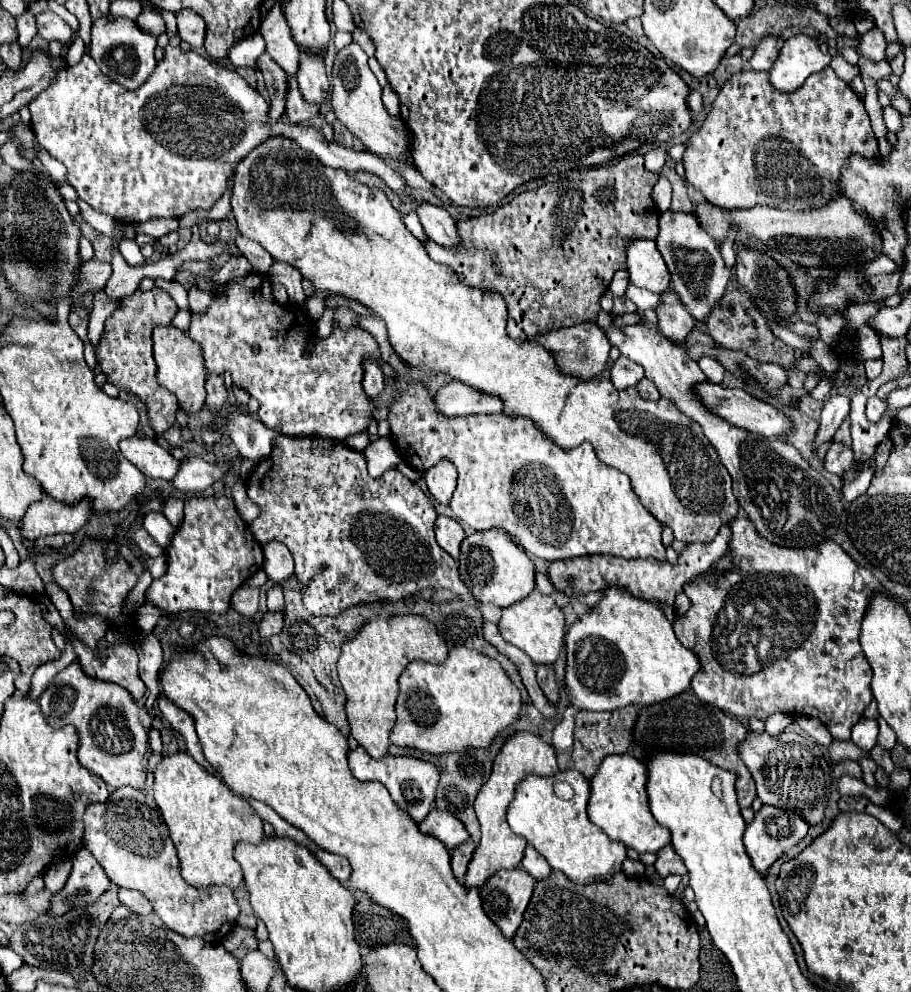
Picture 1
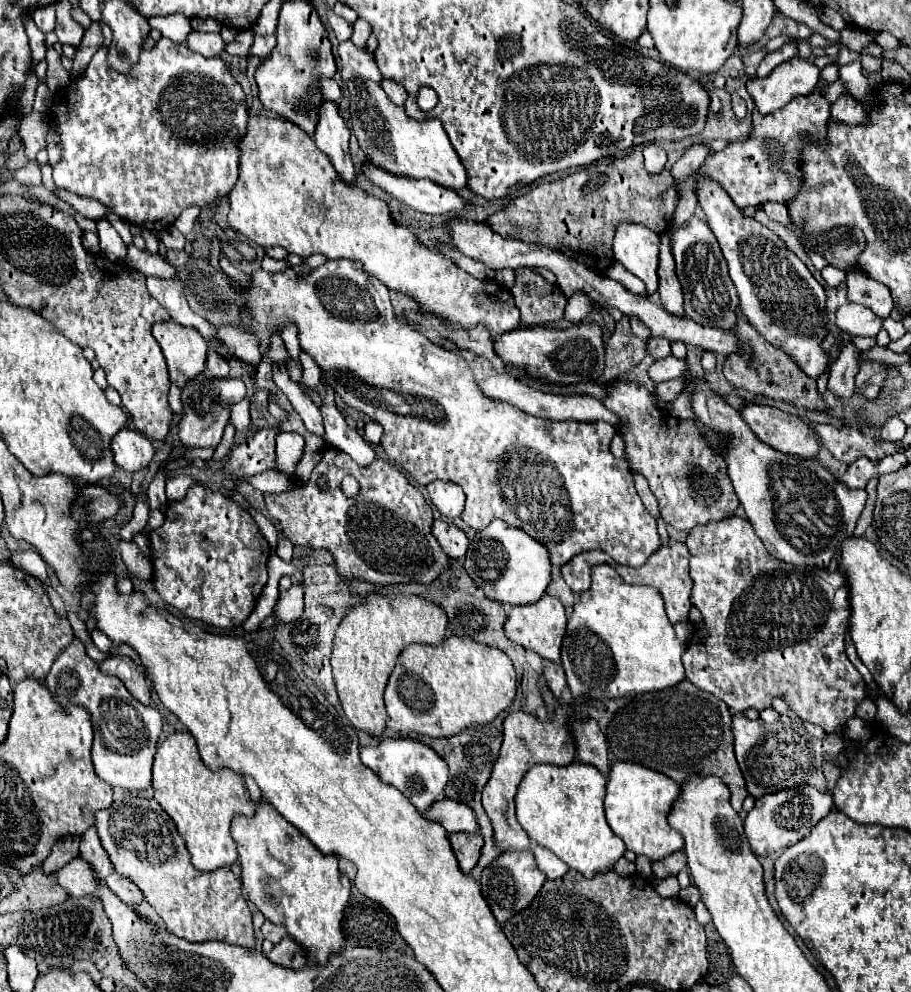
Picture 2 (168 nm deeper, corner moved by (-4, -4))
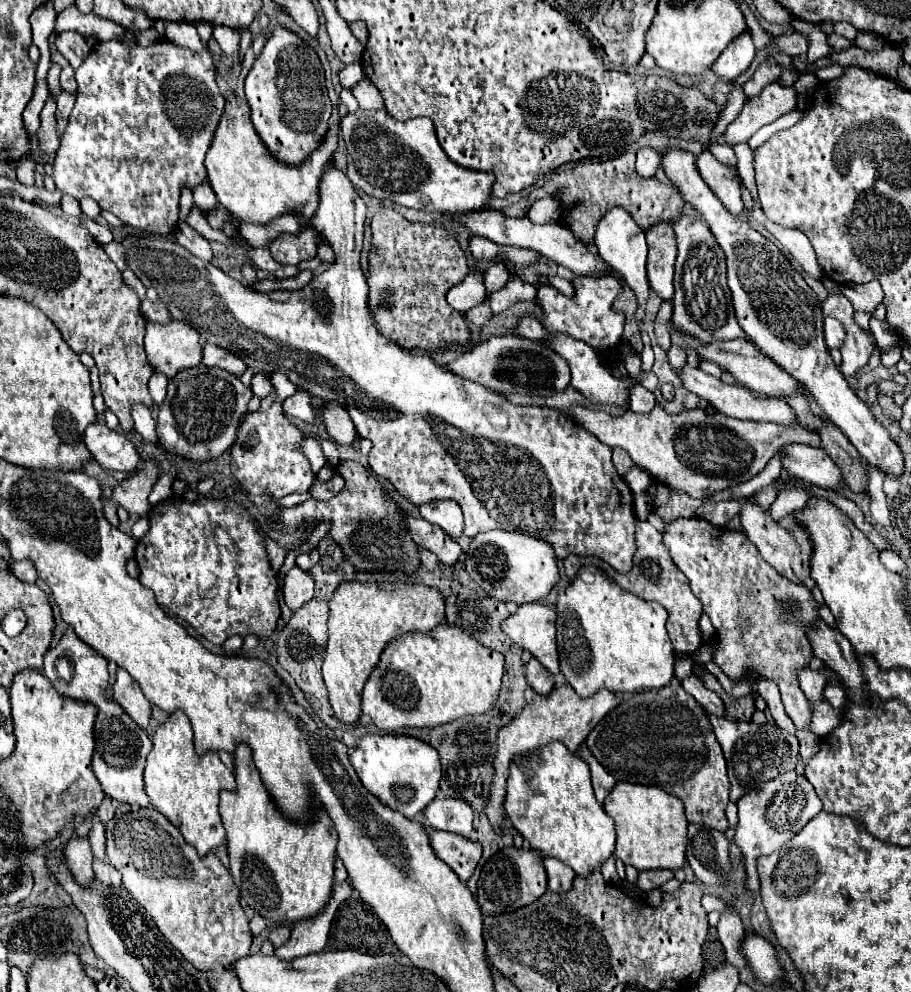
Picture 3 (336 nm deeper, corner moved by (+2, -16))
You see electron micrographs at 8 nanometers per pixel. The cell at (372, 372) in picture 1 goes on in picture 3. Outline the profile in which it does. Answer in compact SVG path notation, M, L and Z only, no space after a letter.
M332 166L320 184L320 202L316 208L316 214L311 220L303 220L303 218L295 212L286 213L266 225L254 225L250 223L241 223L239 230L247 243L253 247L266 247L270 242L278 238L282 233L297 234L304 224L308 224L310 228L318 228L318 232L332 244L334 254L336 254L336 262L332 266L328 266L328 270L324 270L320 276L314 276L314 280L310 284L306 284L302 290L290 292L290 290L272 290L272 292L254 292L248 284L238 282L230 276L226 276L220 268L216 268L214 264L208 264L192 254L188 254L188 250L184 246L180 246L174 240L168 238L160 238L160 236L128 236L132 240L132 248L126 250L124 258L126 258L126 266L142 280L142 284L146 288L156 288L158 298L166 304L166 308L170 310L170 316L176 320L184 320L188 322L192 328L196 328L202 336L204 342L214 342L226 350L230 350L232 354L236 354L238 358L242 358L246 362L246 366L252 366L256 372L266 370L266 372L284 372L288 376L288 380L294 386L306 388L310 394L324 398L324 400L338 400L340 404L346 406L350 418L356 424L356 430L362 438L370 438L372 440L372 450L368 454L368 464L372 468L372 472L376 476L382 476L386 480L392 482L392 486L398 490L398 494L402 494L406 500L410 500L412 504L420 506L428 500L456 500L464 512L464 534L466 536L476 536L478 532L488 532L494 528L500 530L508 530L508 532L524 532L526 536L536 536L536 538L544 538L548 540L554 550L556 550L556 558L564 560L566 554L578 554L578 556L598 556L604 562L608 562L612 568L626 572L632 566L632 556L636 550L636 542L634 542L634 506L632 506L632 492L628 488L628 484L624 482L624 478L618 476L616 468L612 466L612 450L606 444L600 444L600 440L596 440L596 436L592 436L588 430L576 426L568 414L564 414L558 408L550 408L550 406L514 406L508 398L504 398L504 394L496 394L486 390L480 384L462 380L460 376L452 374L450 370L438 366L432 362L432 358L428 354L412 354L410 350L402 350L398 344L394 344L392 340L388 340L386 336L382 336L380 332L376 332L374 324L372 324L372 314L366 308L368 304L368 284L366 284L366 276L360 270L360 248L362 248L362 234L364 234L364 220L366 220L366 204L360 198L358 190L354 188L354 184L346 178L344 172L340 172L336 166Z

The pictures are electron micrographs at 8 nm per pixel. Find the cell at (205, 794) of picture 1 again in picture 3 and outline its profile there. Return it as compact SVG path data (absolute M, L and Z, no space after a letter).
M180 710L172 712L166 722L156 728L152 744L154 746L148 754L144 770L146 794L152 806L180 828L186 842L192 844L200 852L200 856L206 856L208 852L216 850L216 846L220 846L226 838L218 814L218 794L222 788L236 786L234 774L222 764L216 752L206 752L202 756L196 754L190 720Z

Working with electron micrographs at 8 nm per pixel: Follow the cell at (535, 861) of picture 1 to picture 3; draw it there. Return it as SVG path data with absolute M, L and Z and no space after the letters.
M546 858L544 860L546 866L546 874L548 874L548 888L552 892L568 892L572 890L572 880L576 876L576 872L572 868L568 868L564 862L556 860L556 858Z

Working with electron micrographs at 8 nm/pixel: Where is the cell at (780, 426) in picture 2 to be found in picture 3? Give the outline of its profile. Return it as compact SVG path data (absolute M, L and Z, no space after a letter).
M790 444L784 450L786 450L782 462L784 468L790 470L800 480L834 492L838 492L840 486L844 484L842 470L822 448L812 448L806 444Z

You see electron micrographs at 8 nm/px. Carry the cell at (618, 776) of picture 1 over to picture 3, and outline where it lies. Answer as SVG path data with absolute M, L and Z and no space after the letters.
M618 782L604 800L604 810L614 820L616 856L624 864L634 866L638 870L666 868L672 872L684 866L688 820L684 816L684 804L676 796L656 786Z

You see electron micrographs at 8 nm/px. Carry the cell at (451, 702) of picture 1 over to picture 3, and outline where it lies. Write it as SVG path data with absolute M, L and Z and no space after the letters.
M444 622L440 628L434 628L428 634L410 632L386 644L376 668L372 670L372 674L364 684L362 712L368 714L372 722L386 734L396 732L402 726L434 728L468 714L488 712L498 698L502 674L504 674L504 656L500 652L486 648L478 640L472 640L472 636L468 636L464 630L448 626Z

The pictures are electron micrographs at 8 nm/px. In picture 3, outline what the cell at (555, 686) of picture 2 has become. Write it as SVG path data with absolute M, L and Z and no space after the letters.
M534 656L526 662L526 680L538 694L550 694L554 688L554 676Z

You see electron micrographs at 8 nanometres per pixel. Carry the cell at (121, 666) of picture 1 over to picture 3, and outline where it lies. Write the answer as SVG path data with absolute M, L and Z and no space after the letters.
M118 668L116 672L116 684L114 684L114 700L124 708L124 712L140 726L146 730L150 716L152 716L152 706L142 694L140 686L128 676L126 670Z

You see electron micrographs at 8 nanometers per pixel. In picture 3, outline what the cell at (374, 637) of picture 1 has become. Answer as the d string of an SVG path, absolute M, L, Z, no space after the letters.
M340 582L328 608L328 644L322 676L338 720L354 724L360 716L364 682L380 660L384 646L404 632L434 630L444 620L444 596L436 588L414 582Z

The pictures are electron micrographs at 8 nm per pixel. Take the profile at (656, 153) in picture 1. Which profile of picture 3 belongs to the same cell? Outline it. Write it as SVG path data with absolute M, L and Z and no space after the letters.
M642 146L638 152L636 152L636 172L644 178L650 178L654 176L654 172L658 170L660 166L660 154L650 148L650 146Z

